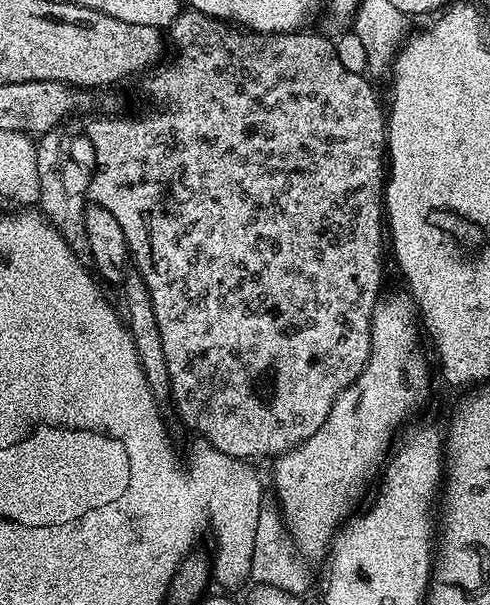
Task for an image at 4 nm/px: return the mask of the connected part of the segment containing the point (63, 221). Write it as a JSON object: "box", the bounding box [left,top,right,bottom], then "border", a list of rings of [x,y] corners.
{"box":[35,125,95,264],"border":[[[62,125],[51,129],[46,135],[40,136],[35,144],[39,167],[39,189],[41,190],[39,210],[49,220],[49,224],[63,237],[63,241],[67,241],[71,253],[75,253],[81,263],[92,264],[91,245],[89,244],[87,225],[85,224],[85,209],[89,199],[91,168],[94,166],[95,160],[93,157],[93,146],[88,134],[84,130],[72,131],[69,125]]]}

